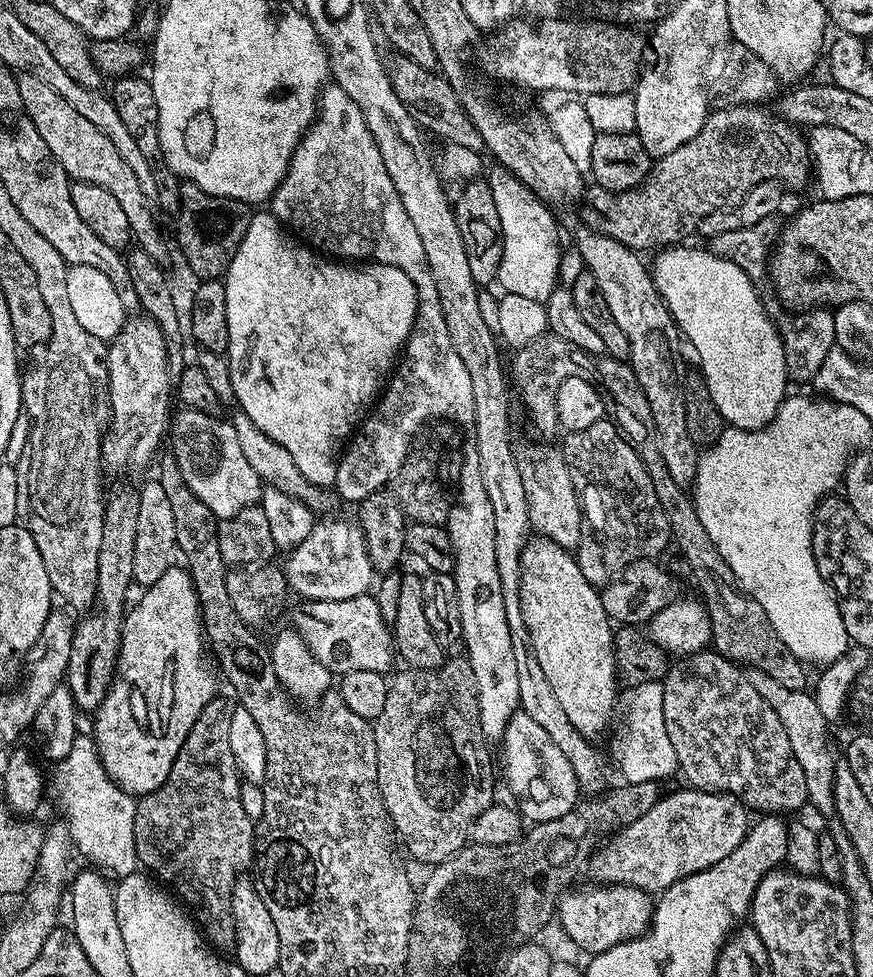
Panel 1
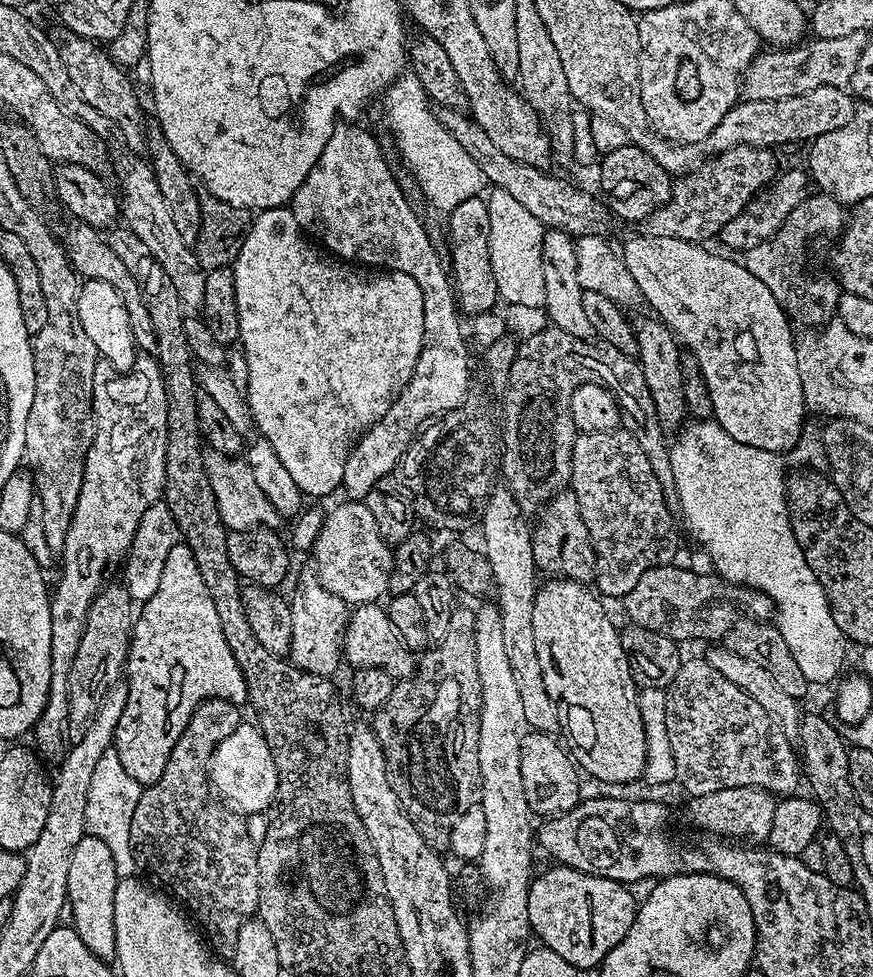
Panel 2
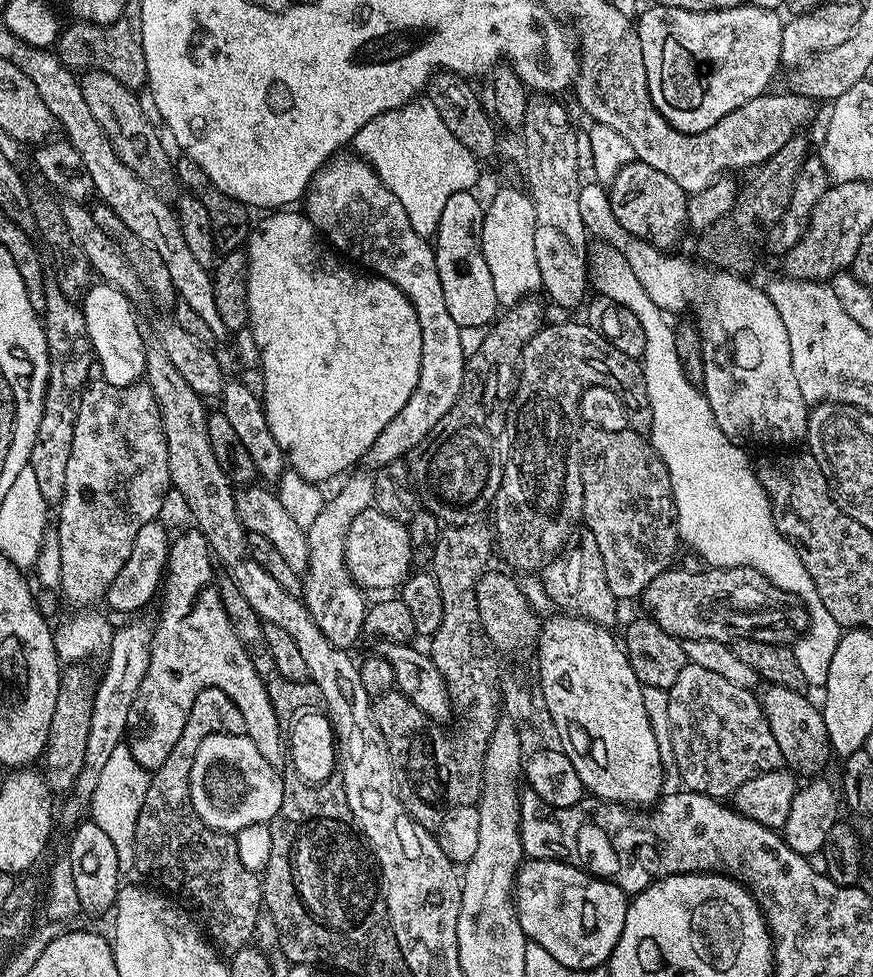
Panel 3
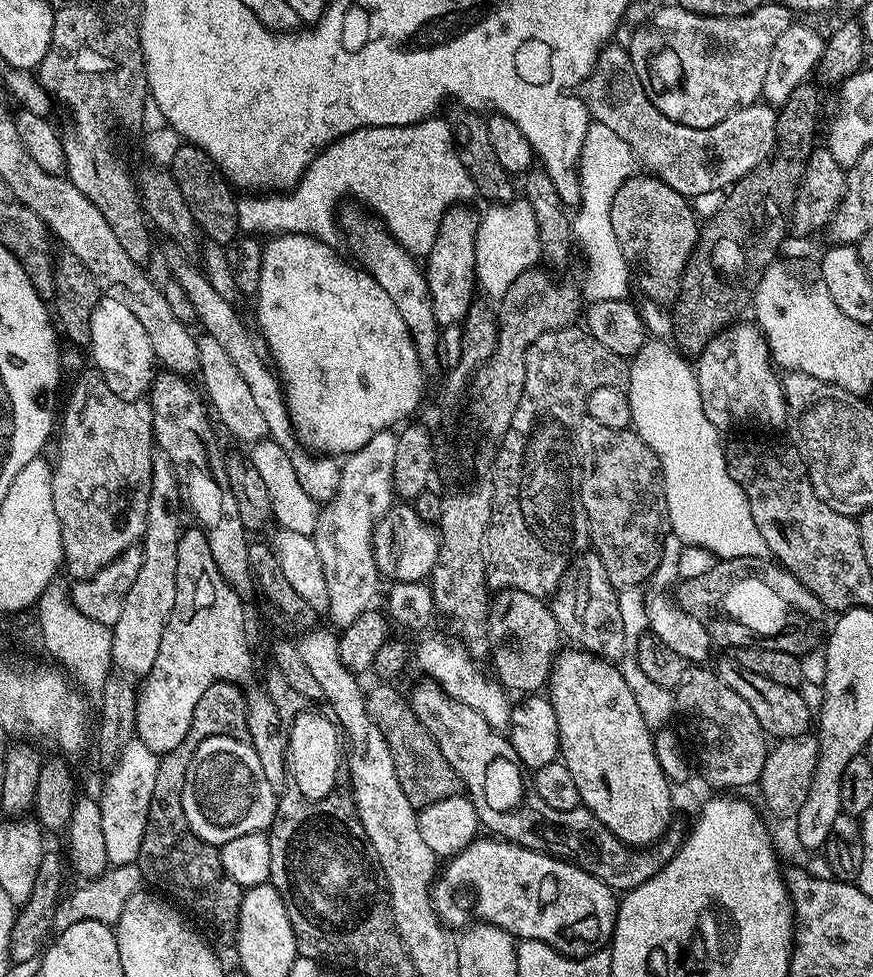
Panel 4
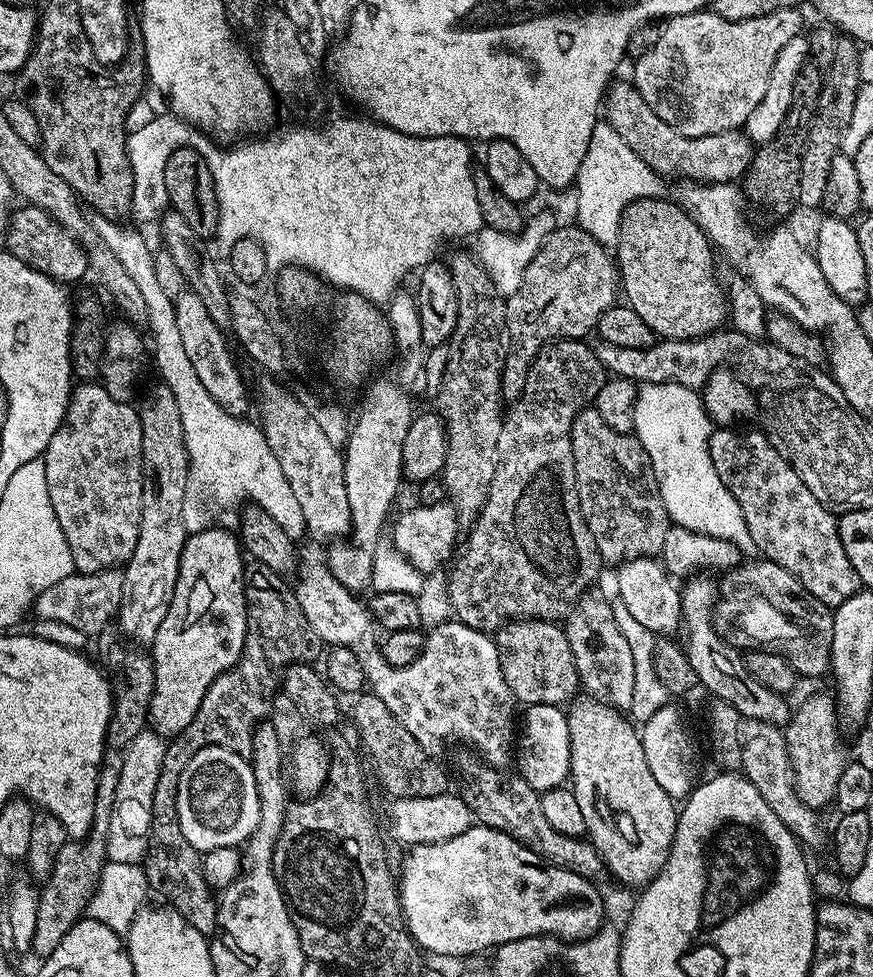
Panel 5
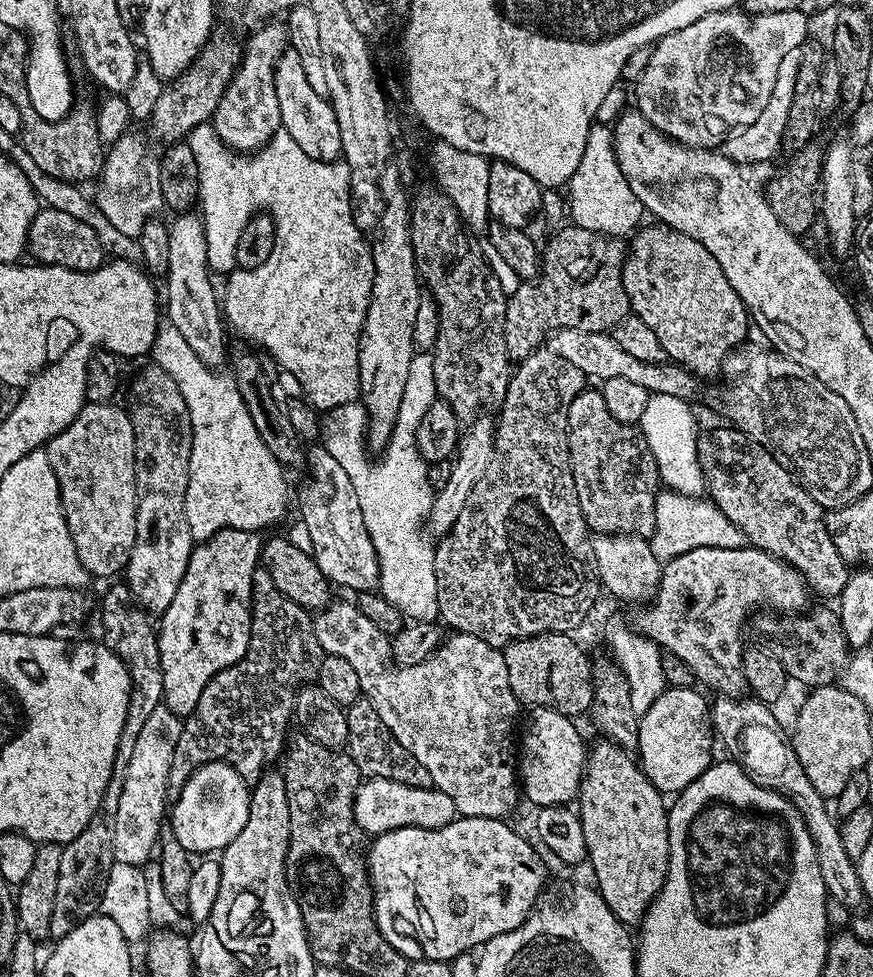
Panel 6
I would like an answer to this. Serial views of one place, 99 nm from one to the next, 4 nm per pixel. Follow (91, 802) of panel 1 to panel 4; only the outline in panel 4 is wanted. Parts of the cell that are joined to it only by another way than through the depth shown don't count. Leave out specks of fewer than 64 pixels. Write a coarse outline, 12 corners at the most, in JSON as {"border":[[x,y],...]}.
{"border":[[126,742],[98,803],[109,865],[134,864],[160,756]]}

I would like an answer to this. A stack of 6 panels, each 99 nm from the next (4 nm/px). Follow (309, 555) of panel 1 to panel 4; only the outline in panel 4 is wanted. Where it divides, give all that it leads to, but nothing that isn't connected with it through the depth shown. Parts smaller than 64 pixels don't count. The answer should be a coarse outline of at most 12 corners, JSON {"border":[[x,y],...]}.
{"border":[[413,505],[376,524],[374,562],[385,581],[424,582],[440,533]]}

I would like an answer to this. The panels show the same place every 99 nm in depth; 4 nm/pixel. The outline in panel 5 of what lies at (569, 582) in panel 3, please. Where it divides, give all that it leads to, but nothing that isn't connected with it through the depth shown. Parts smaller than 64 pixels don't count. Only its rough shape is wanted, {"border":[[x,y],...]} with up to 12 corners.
{"border":[[585,594],[563,625],[580,683],[634,702],[634,657],[612,604]]}

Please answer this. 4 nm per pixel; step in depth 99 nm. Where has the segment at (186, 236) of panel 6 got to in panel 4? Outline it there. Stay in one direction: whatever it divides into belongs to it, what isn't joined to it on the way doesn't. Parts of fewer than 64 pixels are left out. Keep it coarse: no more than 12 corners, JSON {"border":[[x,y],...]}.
{"border":[[197,339],[202,392],[236,440],[263,441],[266,421],[222,345]]}

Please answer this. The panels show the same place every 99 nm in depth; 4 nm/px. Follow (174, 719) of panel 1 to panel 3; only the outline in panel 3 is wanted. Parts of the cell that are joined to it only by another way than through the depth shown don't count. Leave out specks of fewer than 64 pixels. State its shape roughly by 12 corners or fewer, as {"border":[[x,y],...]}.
{"border":[[195,526],[168,546],[164,605],[126,743],[166,762],[194,698],[227,694],[277,770],[286,736],[226,618]]}

